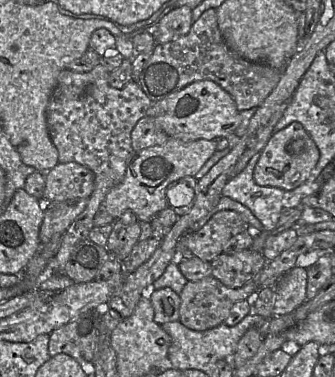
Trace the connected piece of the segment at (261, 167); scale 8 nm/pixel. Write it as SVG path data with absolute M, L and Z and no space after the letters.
M293 122L270 137L255 165L254 181L260 186L293 190L307 180L319 158L319 149L311 136L301 123Z

